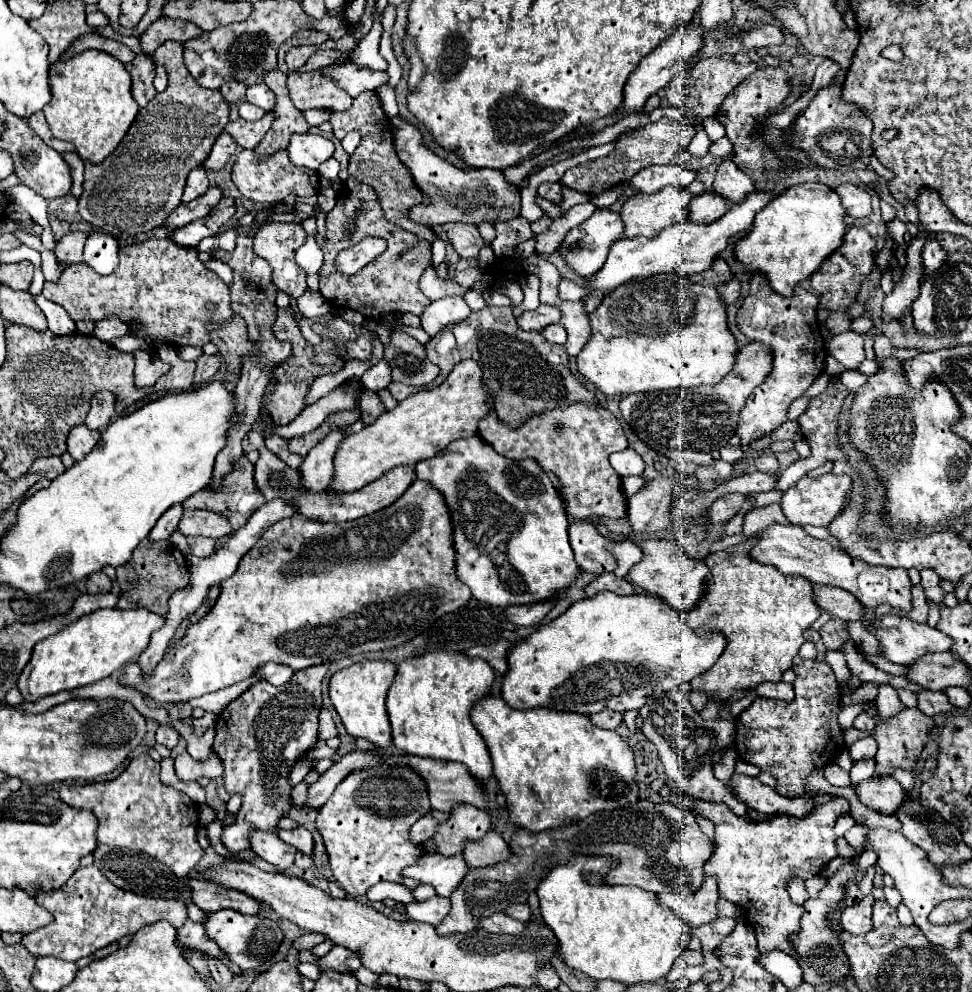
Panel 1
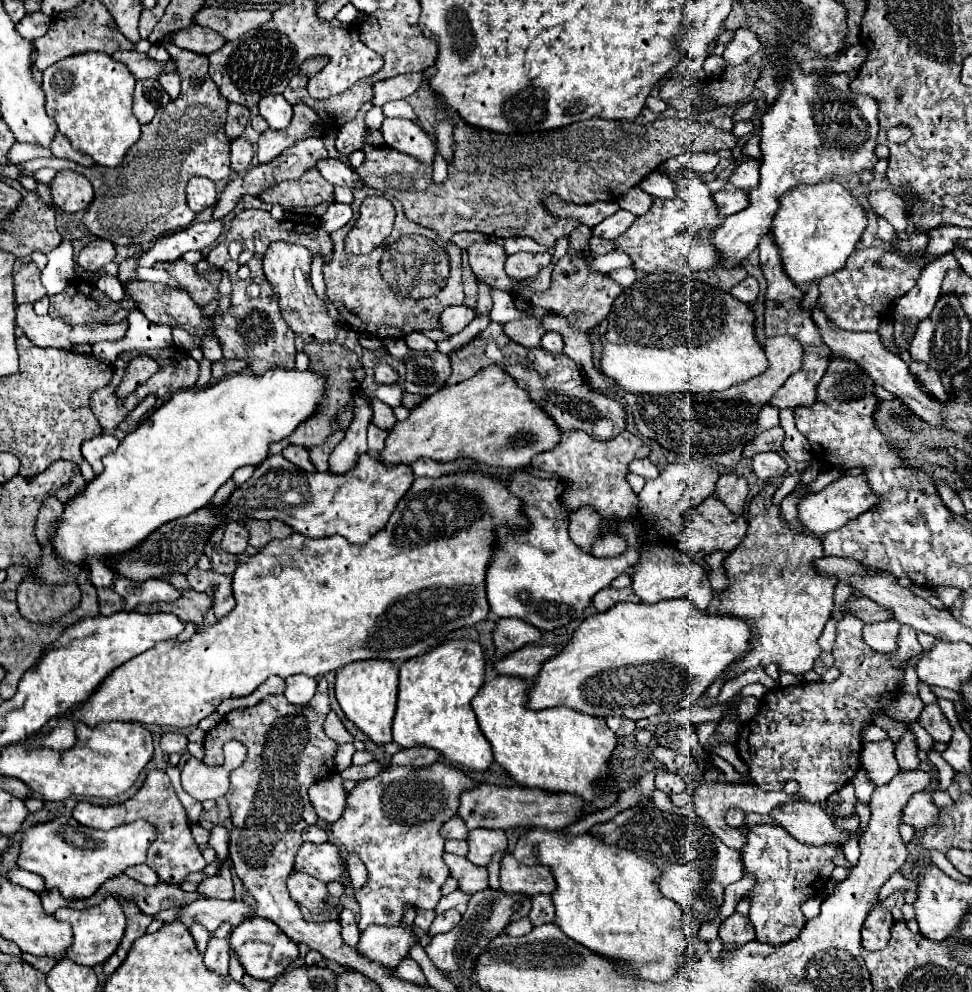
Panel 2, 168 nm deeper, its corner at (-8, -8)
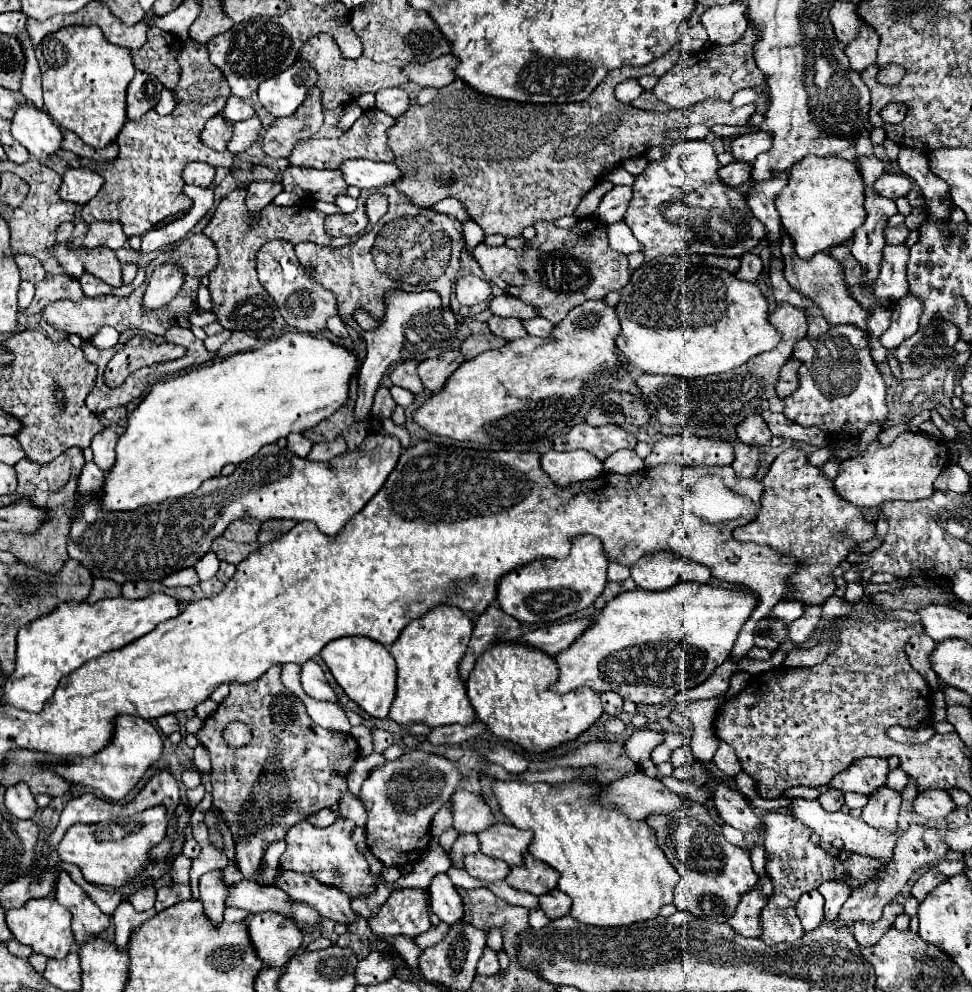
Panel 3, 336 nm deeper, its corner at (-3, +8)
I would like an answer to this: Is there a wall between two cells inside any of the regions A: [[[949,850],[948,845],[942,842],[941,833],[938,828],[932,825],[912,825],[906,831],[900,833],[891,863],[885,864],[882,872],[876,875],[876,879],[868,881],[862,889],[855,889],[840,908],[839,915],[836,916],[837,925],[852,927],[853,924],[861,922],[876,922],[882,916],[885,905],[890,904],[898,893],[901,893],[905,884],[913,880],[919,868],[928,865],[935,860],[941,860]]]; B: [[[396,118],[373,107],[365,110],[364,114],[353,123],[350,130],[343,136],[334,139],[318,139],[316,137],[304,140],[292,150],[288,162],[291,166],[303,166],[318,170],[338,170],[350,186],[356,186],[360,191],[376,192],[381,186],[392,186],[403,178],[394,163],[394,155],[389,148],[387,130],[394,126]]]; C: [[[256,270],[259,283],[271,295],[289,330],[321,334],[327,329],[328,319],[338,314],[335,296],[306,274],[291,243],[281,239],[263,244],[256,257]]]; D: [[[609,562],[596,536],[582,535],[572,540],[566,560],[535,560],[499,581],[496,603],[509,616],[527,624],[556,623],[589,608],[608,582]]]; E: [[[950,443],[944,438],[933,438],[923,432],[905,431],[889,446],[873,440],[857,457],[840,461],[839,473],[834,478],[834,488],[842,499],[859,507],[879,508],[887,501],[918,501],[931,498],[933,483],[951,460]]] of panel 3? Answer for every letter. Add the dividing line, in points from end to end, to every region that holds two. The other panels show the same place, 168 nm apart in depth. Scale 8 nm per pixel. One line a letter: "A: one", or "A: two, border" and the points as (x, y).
A: one
B: two, border (393, 163), (365, 158), (349, 158), (338, 168)
C: one
D: one
E: one

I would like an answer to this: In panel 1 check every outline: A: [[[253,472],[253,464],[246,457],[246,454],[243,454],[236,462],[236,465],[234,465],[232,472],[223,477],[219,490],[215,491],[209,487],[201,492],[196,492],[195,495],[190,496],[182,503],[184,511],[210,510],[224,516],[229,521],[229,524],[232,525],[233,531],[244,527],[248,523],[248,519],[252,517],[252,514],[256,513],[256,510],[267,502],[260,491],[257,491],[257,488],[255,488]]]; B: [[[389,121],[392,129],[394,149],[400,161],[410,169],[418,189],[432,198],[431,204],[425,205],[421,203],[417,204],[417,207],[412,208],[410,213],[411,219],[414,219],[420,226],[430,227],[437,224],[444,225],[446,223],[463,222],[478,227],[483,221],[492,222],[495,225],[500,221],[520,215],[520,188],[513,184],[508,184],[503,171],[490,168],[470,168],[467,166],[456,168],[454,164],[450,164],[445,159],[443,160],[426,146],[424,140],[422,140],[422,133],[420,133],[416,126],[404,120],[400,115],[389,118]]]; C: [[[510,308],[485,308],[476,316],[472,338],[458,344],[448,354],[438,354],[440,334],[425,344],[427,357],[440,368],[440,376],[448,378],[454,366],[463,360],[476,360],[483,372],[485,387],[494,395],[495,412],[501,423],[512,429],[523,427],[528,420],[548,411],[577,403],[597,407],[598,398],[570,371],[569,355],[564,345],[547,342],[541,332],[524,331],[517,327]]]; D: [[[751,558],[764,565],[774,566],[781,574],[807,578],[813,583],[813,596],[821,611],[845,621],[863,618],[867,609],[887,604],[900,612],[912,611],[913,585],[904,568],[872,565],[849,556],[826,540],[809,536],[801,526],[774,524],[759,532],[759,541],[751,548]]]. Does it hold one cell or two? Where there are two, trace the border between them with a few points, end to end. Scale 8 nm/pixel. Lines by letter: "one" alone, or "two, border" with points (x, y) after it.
A: one
B: one
C: one
D: two, border (813, 584), (824, 583), (847, 589), (866, 609)

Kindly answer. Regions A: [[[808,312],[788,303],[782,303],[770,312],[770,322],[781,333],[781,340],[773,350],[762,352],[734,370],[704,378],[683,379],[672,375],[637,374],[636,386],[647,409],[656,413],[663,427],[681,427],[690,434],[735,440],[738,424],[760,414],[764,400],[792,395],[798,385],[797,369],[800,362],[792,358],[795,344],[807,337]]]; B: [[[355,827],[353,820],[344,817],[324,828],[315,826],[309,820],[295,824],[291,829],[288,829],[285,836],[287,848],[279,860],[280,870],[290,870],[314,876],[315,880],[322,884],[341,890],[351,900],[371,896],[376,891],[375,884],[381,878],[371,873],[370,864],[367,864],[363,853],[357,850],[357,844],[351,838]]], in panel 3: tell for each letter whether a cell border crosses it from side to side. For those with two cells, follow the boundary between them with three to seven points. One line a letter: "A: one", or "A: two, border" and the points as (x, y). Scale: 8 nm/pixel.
A: two, border (791, 356), (780, 368), (774, 387), (777, 396)
B: one

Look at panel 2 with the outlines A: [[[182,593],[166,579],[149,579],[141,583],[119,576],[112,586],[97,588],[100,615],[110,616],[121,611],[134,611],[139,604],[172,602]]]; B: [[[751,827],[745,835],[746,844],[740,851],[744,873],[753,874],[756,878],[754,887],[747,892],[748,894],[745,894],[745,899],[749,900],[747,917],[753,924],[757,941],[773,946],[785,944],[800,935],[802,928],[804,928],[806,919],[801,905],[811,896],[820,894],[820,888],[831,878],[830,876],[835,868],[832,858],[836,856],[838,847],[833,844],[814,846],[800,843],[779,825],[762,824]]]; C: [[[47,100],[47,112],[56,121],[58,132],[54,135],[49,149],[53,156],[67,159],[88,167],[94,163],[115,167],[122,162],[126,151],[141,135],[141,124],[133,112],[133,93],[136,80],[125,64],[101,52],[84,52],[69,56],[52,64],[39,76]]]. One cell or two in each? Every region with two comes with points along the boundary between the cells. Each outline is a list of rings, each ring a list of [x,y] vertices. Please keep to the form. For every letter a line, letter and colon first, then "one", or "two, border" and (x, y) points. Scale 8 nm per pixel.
A: two, border (110, 587), (124, 600), (123, 610)
B: one
C: two, border (58, 132), (75, 149), (85, 153), (95, 162)

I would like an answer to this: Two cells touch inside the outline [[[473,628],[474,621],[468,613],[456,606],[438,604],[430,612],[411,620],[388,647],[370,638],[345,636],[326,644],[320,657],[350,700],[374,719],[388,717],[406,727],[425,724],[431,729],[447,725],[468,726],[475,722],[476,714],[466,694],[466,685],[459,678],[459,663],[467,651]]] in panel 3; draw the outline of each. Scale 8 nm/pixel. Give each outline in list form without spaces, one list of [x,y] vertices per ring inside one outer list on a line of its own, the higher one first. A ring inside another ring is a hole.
[[[438,604],[407,624],[388,650],[396,663],[396,693],[388,718],[408,727],[425,724],[431,729],[447,725],[472,725],[476,714],[459,678],[459,663],[467,651],[474,621],[463,610]]]
[[[345,636],[331,640],[320,653],[333,678],[350,700],[374,719],[386,719],[396,693],[396,663],[388,647],[370,638]]]

